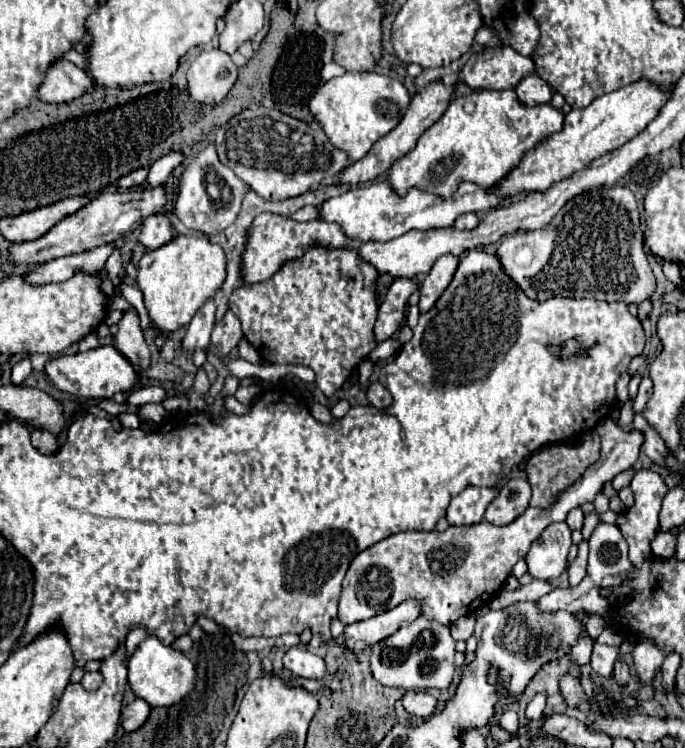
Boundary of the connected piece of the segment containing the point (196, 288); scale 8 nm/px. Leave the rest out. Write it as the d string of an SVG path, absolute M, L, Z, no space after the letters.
M177 235L163 247L147 251L137 269L137 285L145 297L145 307L149 311L151 325L163 333L173 333L179 327L187 325L193 315L203 307L207 299L225 281L225 251L215 243L209 243L207 237L197 235Z

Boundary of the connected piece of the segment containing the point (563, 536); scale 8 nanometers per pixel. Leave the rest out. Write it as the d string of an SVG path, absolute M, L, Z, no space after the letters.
M565 521L551 523L525 555L527 573L533 579L553 581L567 567L567 553L571 547L571 529Z

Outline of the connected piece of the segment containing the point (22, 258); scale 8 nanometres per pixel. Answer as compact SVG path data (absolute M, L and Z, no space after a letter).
M165 185L151 187L151 189L129 189L125 193L99 193L89 205L79 209L75 215L65 217L61 223L57 223L49 233L45 233L41 239L17 243L9 249L13 263L25 263L25 265L37 265L45 263L63 255L81 253L99 245L115 243L129 235L133 229L137 229L149 215L161 213L167 203L167 191Z

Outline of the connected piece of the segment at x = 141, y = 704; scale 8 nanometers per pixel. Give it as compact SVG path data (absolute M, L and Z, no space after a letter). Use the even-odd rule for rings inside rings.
M135 699L133 703L129 703L123 711L123 721L121 721L123 729L125 731L135 731L137 727L141 727L147 721L149 711L151 711L151 707L143 699Z

